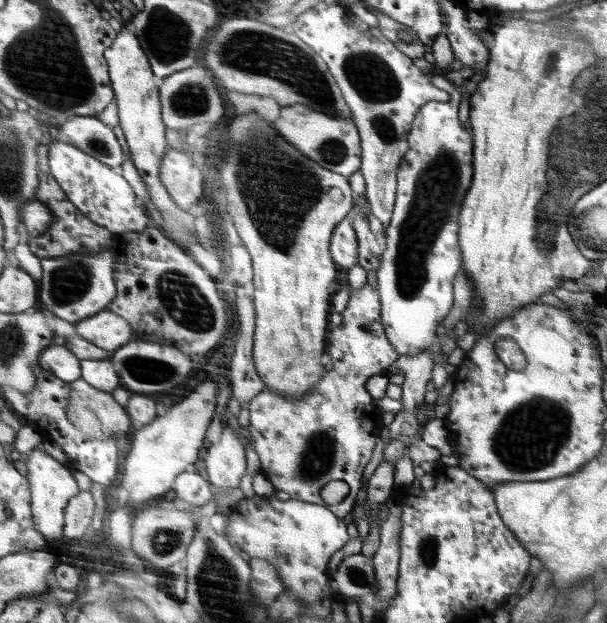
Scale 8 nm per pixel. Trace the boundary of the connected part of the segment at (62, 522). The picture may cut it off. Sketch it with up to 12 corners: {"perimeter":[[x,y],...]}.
{"perimeter":[[41,446],[21,466],[37,530],[65,542],[68,506],[81,492],[73,467]]}

